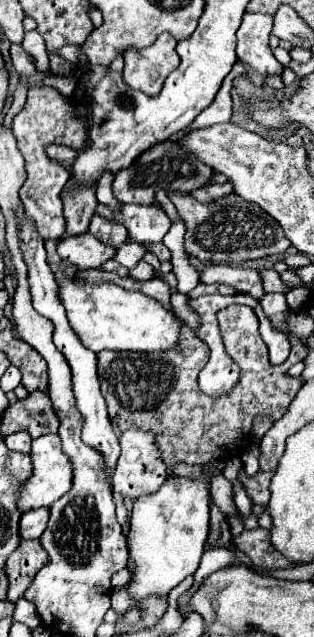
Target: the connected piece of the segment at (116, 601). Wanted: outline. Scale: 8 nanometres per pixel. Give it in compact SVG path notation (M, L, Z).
M125 588L113 592L113 596L111 596L111 608L115 608L119 616L121 616L123 612L127 612L127 608L131 608L131 606L133 606L133 600L131 600L131 596L125 592Z

